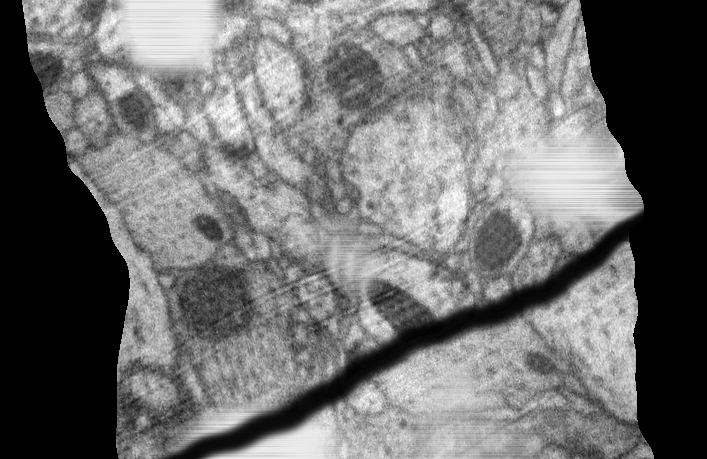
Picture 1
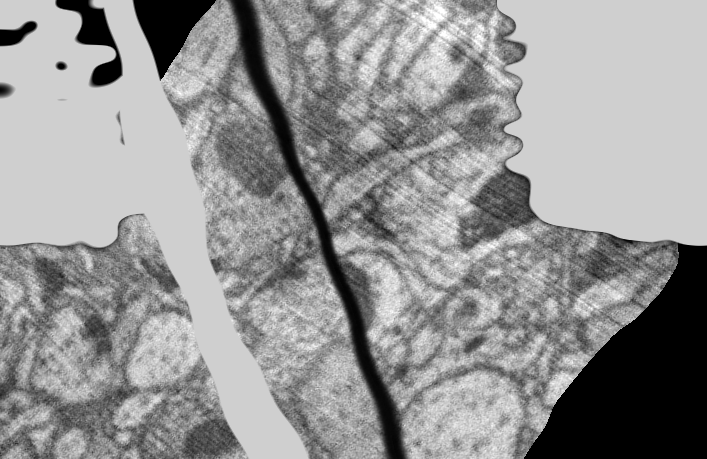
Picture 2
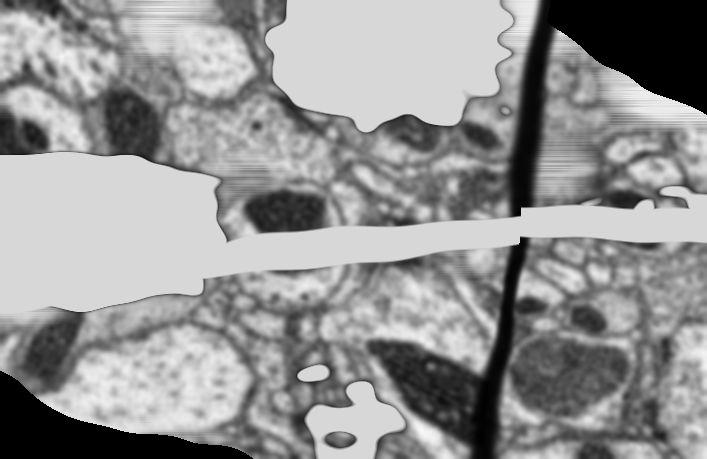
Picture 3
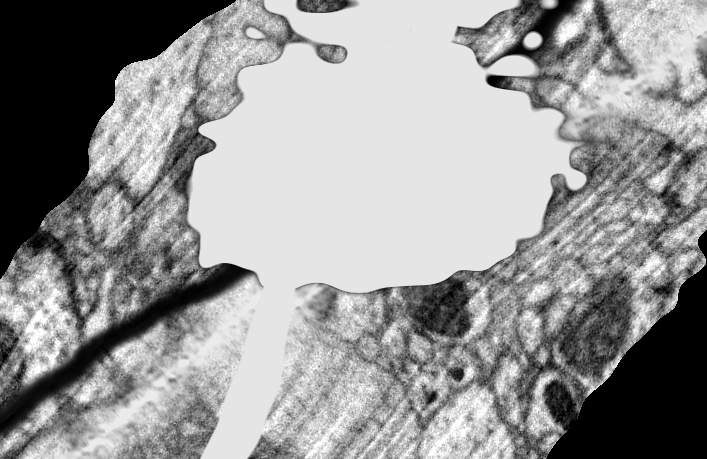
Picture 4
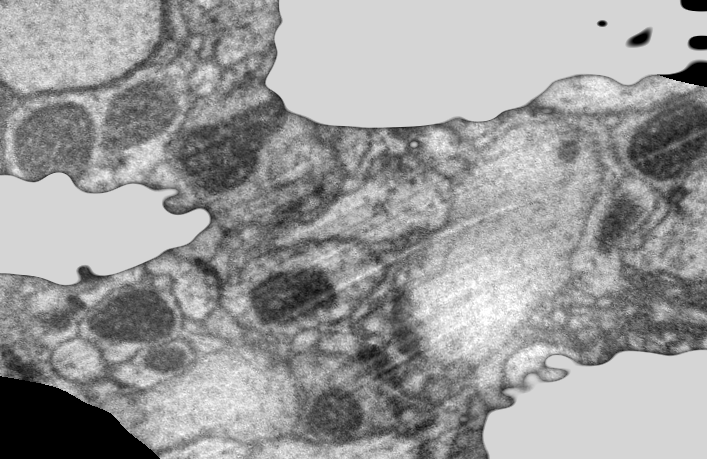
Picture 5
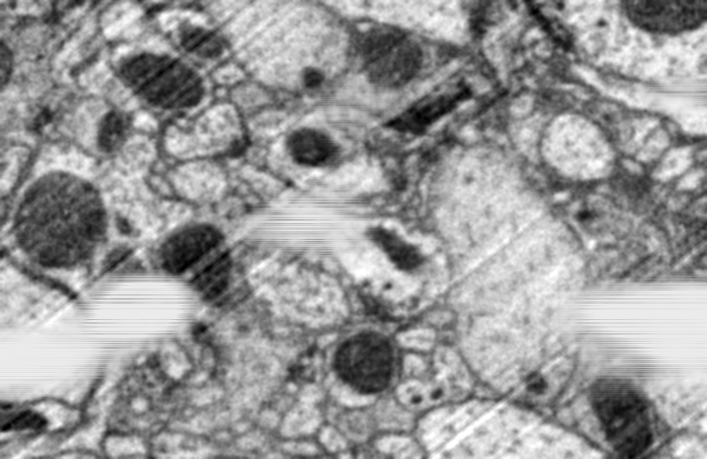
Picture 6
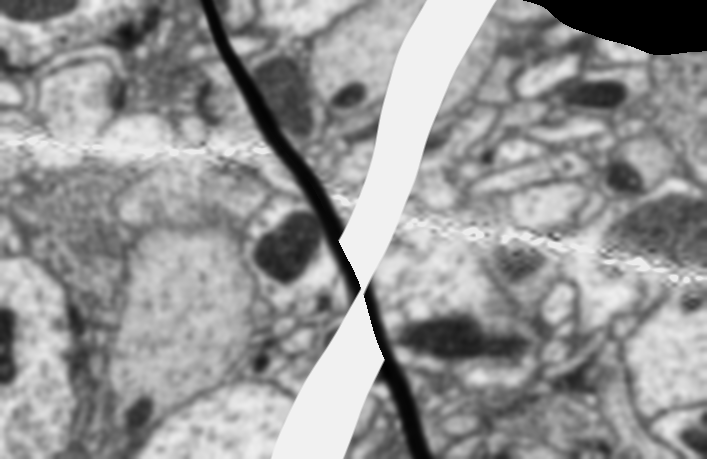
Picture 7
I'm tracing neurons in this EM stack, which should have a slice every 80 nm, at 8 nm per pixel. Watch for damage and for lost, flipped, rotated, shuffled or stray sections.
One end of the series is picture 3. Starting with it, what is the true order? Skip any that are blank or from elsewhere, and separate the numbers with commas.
3, 2, 7, 1, 4, 6, 5

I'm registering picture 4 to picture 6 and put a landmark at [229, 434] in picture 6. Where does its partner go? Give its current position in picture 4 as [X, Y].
[600, 239]

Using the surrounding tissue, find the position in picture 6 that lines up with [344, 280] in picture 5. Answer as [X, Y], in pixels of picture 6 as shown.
[363, 173]

